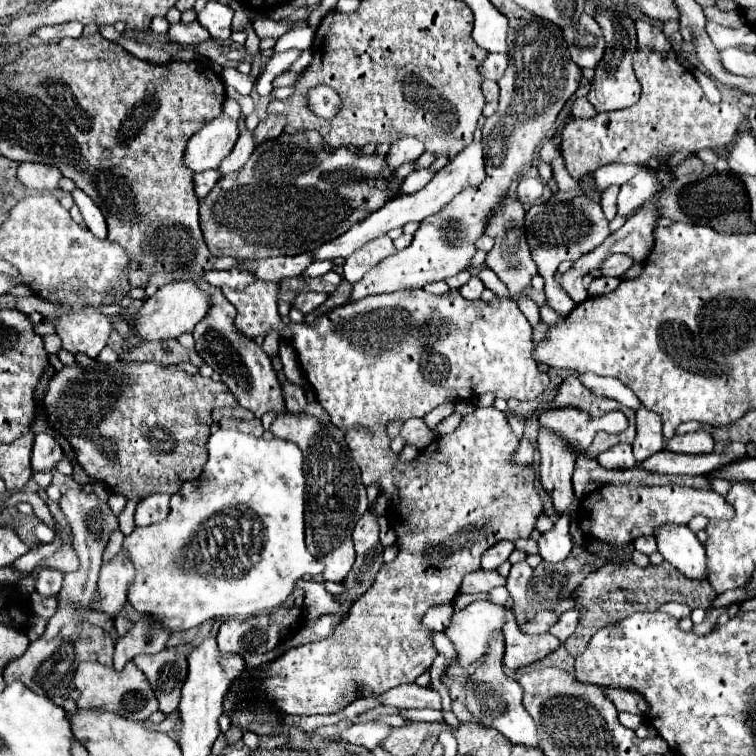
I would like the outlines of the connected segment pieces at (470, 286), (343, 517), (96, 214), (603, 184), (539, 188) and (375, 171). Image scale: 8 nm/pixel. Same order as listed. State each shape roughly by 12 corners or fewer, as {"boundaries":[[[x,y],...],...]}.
{"boundaries":[[[478,277],[460,289],[462,297],[470,301],[480,299],[484,285]],[[310,415],[270,431],[304,453],[306,543],[324,581],[354,565],[352,531],[370,509],[344,431]],[[74,189],[86,227],[98,239],[106,237],[106,221],[84,191]],[[606,165],[594,173],[596,189],[624,185],[644,167]],[[522,177],[516,189],[518,201],[534,205],[544,185],[534,177]],[[260,143],[200,199],[214,257],[314,251],[390,201],[384,155]]]}

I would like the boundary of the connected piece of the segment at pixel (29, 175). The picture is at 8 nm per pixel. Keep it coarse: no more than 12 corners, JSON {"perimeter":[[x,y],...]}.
{"perimeter":[[22,163],[18,179],[36,191],[56,191],[58,167]]}

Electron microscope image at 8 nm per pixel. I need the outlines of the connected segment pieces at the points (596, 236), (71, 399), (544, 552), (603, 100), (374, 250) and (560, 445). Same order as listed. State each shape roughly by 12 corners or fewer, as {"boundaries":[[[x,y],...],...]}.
{"boundaries":[[[584,195],[538,203],[524,235],[548,305],[576,307],[554,277],[610,235],[602,207]],[[160,363],[64,367],[48,425],[142,501],[208,459],[222,381]],[[568,517],[540,535],[544,561],[558,563],[572,549]],[[600,5],[594,19],[606,53],[586,99],[598,113],[640,97],[632,71],[636,29],[624,5]],[[388,235],[354,251],[344,265],[344,277],[356,283],[382,259],[396,255]],[[540,429],[540,483],[558,515],[576,519],[574,451]]]}

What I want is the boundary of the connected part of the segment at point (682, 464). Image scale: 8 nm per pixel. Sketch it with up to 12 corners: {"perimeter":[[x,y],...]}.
{"perimeter":[[658,451],[638,463],[644,471],[708,475],[738,457]]}

